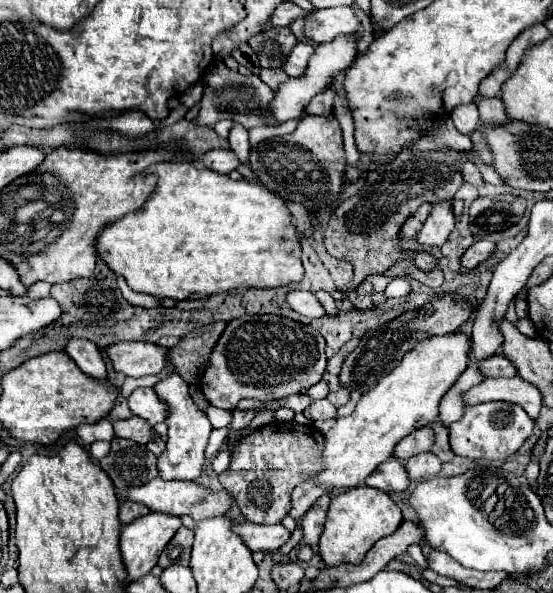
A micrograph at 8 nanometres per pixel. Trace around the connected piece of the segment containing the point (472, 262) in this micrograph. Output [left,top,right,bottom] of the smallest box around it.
[461,240,495,270]

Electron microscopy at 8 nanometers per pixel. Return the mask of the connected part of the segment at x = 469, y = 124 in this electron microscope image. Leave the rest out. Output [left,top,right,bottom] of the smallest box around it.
[451,102,479,134]

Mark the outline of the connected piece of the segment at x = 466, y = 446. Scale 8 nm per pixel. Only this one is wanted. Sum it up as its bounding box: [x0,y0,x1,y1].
[449,402,533,462]

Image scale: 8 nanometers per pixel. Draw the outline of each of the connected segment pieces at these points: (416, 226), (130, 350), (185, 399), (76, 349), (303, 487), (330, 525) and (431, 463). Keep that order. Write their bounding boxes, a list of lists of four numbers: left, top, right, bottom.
[[399,216,423,240],[107,342,169,378],[155,374,213,480],[65,338,107,380],[291,482,327,520],[319,486,401,566],[405,452,441,480]]

